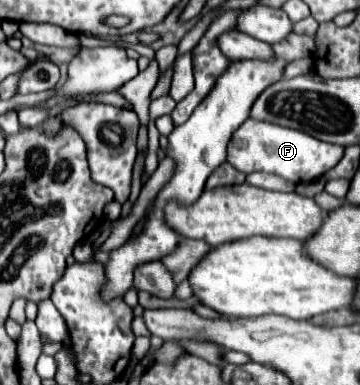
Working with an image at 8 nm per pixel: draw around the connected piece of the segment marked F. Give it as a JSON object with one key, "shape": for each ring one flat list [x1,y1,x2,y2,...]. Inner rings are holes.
{"shape":[[247,118,231,136,227,162,243,174,271,172,289,182,309,182,331,170,343,156,343,148,335,144,323,144,301,130,285,128,271,122]]}

